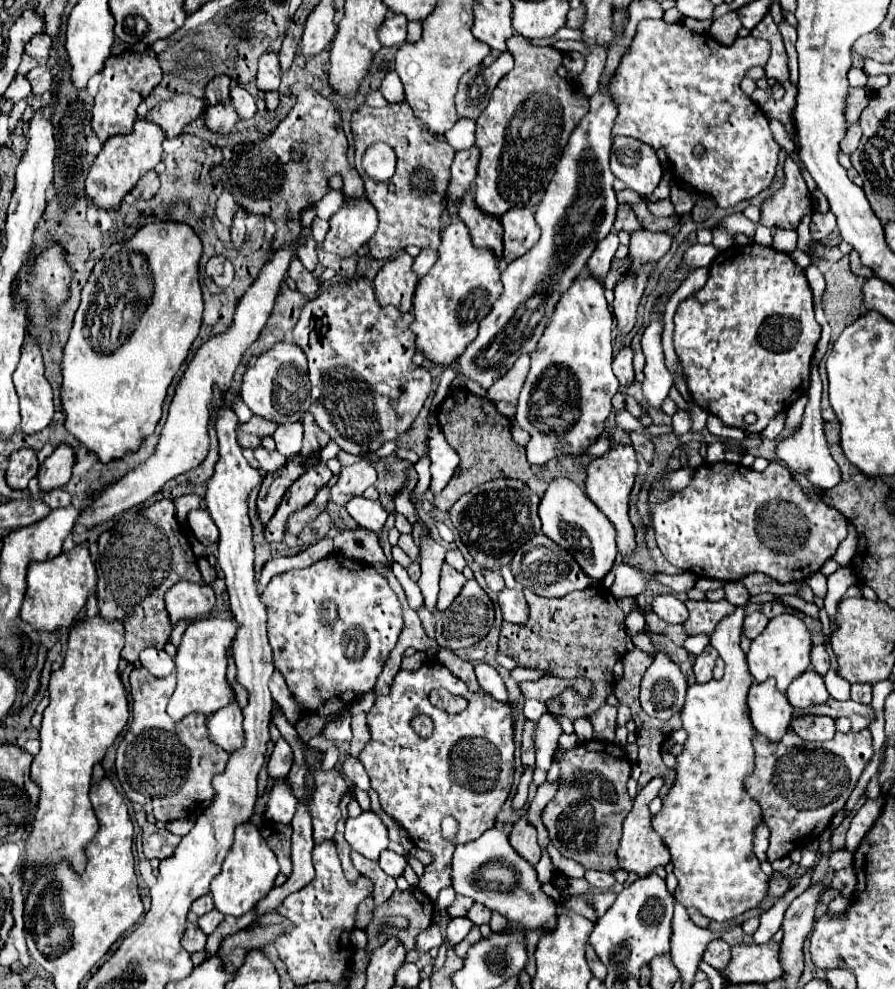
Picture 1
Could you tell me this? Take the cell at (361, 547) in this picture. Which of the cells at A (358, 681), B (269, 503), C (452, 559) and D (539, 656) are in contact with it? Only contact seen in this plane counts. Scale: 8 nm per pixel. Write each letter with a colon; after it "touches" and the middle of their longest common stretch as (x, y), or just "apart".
A: touches (353, 558)
B: apart
C: apart
D: apart

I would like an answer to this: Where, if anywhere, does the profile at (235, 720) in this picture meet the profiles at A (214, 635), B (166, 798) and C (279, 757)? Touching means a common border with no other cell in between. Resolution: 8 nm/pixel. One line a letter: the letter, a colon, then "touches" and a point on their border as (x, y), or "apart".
A: touches (224, 705)
B: touches (212, 740)
C: apart

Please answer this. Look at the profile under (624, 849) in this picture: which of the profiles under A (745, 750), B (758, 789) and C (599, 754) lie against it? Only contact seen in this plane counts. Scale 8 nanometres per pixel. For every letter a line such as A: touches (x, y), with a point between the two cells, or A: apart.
A: touches (661, 838)
B: apart
C: touches (621, 835)

